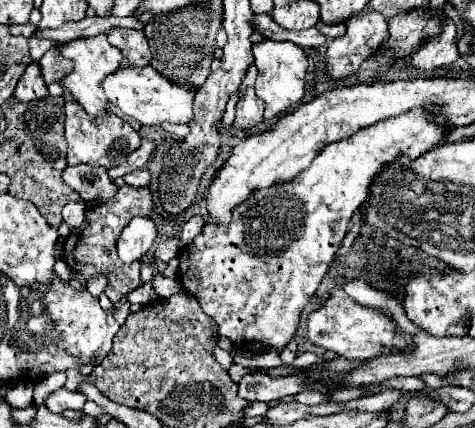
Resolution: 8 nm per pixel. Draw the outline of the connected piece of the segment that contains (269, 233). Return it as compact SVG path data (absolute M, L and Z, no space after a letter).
M413 110L381 120L371 128L355 132L351 138L327 144L311 166L299 172L293 180L255 190L245 202L233 208L233 222L227 226L205 216L201 234L197 234L179 254L177 276L183 288L197 298L201 310L219 324L221 336L233 340L237 348L245 346L247 350L275 348L281 352L289 344L299 326L301 310L309 304L329 270L329 264L347 234L353 212L369 198L369 186L375 176L399 156L409 156L411 160L419 158L435 148L449 132L447 124L433 124L431 118L433 112L429 110Z

